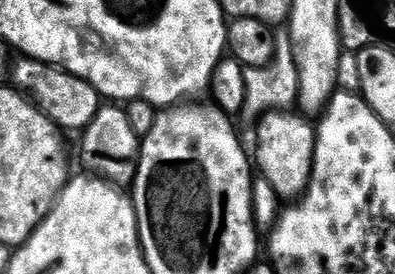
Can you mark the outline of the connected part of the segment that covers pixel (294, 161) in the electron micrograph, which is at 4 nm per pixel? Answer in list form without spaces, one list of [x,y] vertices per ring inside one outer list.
[[[275,111],[267,113],[265,117],[261,118],[258,129],[258,161],[256,157],[256,169],[260,172],[261,180],[269,183],[272,191],[276,193],[279,199],[286,199],[286,197],[294,197],[298,199],[305,194],[306,189],[310,186],[310,176],[314,170],[314,143],[316,140],[315,128],[311,127],[304,121],[303,116],[297,115],[293,117],[293,112],[290,111]]]

